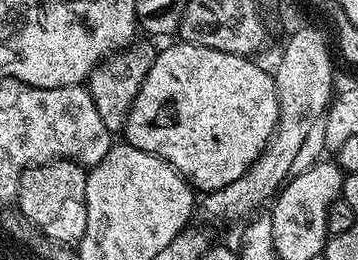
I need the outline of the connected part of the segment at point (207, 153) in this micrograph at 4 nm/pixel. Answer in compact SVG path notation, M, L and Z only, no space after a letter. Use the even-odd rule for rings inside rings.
M176 40L173 46L157 53L150 72L146 72L132 111L128 113L122 138L127 145L158 156L173 166L193 191L211 192L225 190L257 162L279 123L280 101L275 80L256 60Z

